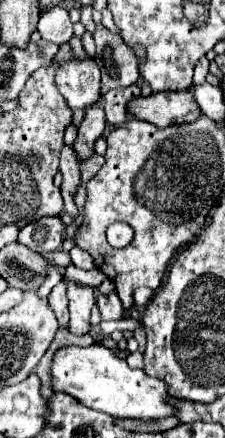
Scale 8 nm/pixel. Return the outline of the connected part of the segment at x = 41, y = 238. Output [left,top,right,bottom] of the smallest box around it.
[18,217,64,253]

